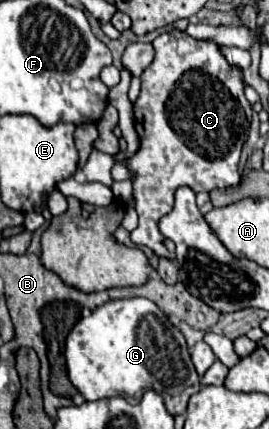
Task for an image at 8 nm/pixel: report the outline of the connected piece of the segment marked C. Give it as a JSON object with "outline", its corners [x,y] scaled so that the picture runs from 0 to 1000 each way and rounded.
{"outline":[[[625,72],[587,82],[572,96],[572,142],[558,156],[535,161],[520,189],[520,226],[498,240],[498,277],[506,277],[506,310],[520,319],[513,352],[468,371],[476,399],[491,399],[491,431],[498,431],[498,478],[513,492],[513,529],[483,543],[506,571],[558,576],[595,604],[647,604],[617,571],[610,548],[595,548],[587,510],[639,487],[647,445],[669,431],[699,431],[721,450],[788,445],[788,441],[840,441],[892,422],[885,375],[900,333],[922,319],[937,245],[907,226],[907,193],[892,179],[892,161],[840,147],[810,105],[788,96],[729,96],[684,72]]]}

